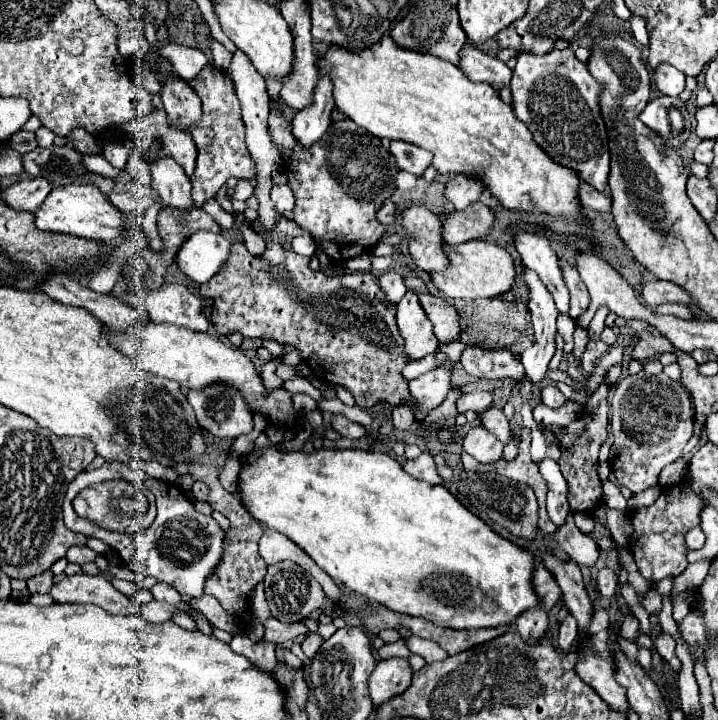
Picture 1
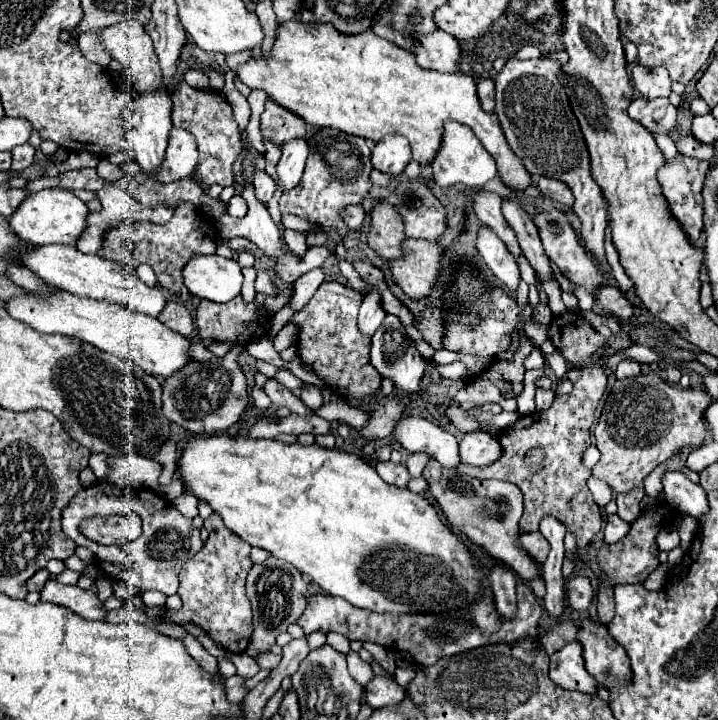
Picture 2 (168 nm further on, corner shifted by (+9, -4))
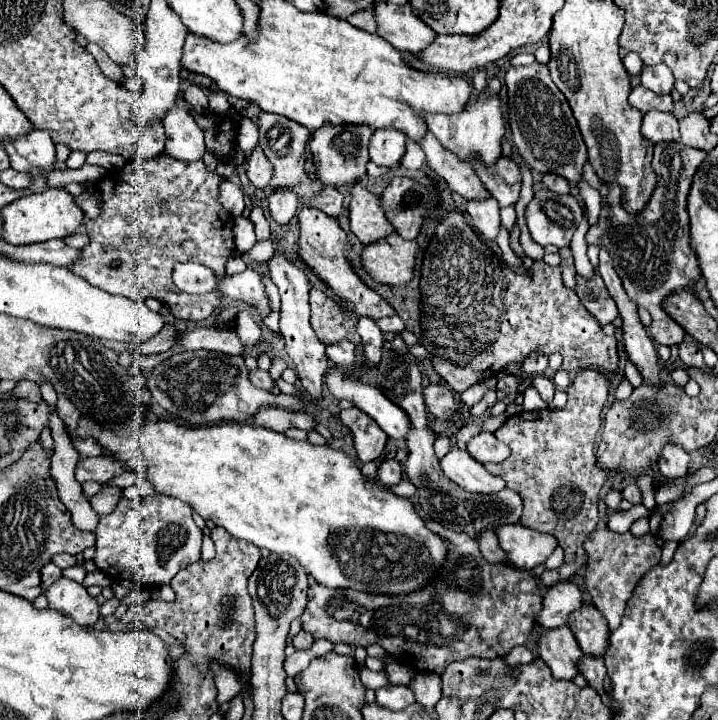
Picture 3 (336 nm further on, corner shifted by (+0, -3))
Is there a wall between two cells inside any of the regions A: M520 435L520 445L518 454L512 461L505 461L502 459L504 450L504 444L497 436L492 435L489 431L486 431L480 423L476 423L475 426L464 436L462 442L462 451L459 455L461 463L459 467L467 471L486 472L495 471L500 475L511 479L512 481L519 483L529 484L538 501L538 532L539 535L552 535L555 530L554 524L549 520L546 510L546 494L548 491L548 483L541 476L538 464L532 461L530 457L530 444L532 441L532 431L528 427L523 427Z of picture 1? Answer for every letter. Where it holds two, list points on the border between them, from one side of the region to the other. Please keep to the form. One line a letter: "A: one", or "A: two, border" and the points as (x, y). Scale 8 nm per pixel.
A: two, border (462, 450), (465, 450), (481, 463), (490, 463), (501, 458)

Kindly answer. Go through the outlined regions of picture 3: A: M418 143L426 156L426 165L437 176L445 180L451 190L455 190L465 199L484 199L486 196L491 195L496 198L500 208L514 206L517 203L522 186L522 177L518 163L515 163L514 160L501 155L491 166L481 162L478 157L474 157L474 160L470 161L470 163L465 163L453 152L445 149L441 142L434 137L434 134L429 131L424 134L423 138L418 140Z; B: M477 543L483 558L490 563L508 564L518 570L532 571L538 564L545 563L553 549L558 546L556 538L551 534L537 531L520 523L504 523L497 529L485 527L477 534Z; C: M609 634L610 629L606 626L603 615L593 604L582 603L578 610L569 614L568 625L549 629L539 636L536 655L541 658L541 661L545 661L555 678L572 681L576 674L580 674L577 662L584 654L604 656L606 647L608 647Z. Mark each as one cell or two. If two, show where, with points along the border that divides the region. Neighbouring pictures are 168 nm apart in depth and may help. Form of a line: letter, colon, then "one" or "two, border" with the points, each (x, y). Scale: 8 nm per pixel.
A: two, border (470, 163), (473, 172), (490, 194)
B: two, border (494, 529), (493, 532), (497, 544), (506, 563)
C: two, border (568, 625), (578, 646), (584, 653)

